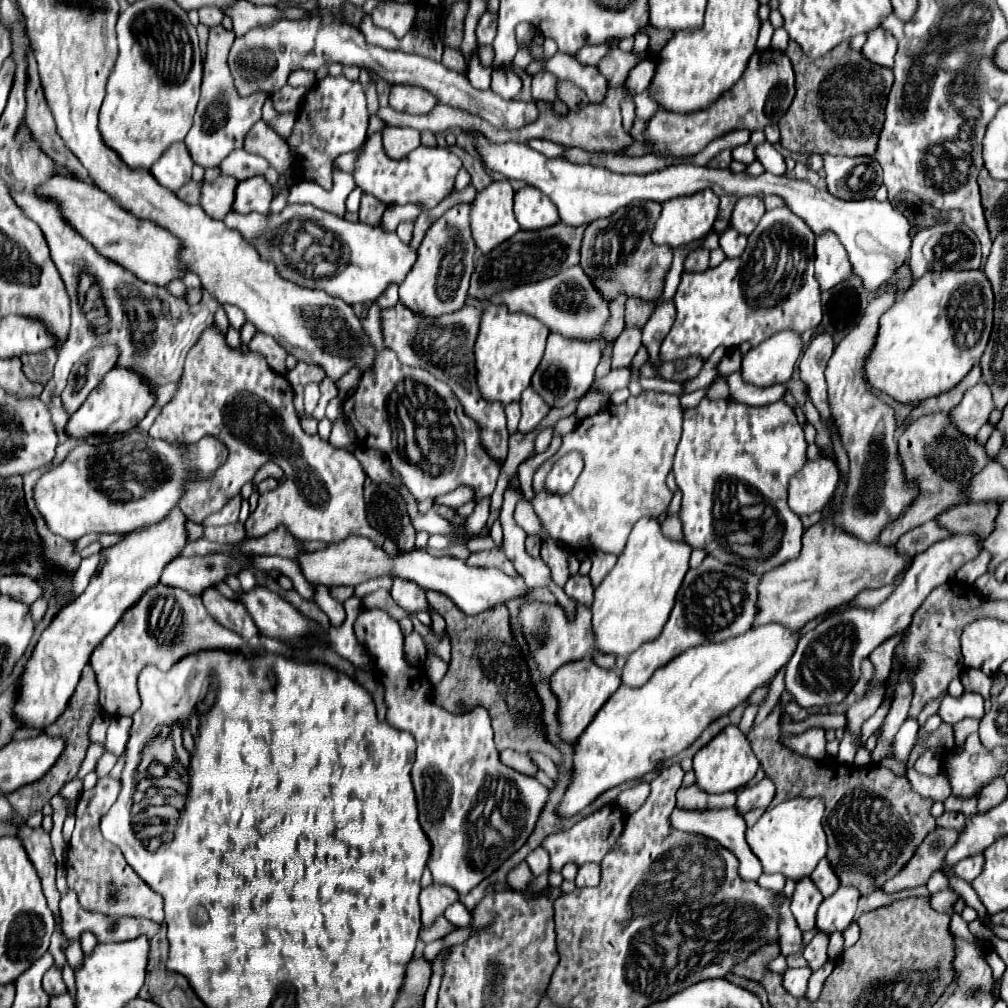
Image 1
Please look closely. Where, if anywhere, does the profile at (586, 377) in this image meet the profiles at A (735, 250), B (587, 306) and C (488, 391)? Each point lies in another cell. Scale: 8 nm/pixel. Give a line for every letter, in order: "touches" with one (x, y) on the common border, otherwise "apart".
A: apart
B: touches (579, 339)
C: touches (540, 360)

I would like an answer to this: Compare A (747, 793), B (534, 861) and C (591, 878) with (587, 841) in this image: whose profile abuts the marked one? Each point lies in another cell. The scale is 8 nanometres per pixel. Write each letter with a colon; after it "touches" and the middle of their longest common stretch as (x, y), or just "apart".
A: apart
B: touches (549, 856)
C: touches (589, 862)

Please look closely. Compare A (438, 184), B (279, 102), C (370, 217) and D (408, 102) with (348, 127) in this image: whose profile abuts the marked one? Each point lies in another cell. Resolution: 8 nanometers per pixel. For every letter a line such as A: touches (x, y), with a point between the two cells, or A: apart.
A: touches (348, 152)
B: touches (303, 99)
C: apart
D: apart

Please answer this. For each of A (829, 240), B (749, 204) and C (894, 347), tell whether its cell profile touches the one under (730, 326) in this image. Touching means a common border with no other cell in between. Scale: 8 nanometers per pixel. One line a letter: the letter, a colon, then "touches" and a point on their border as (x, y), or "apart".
A: touches (813, 265)
B: touches (759, 221)
C: apart

